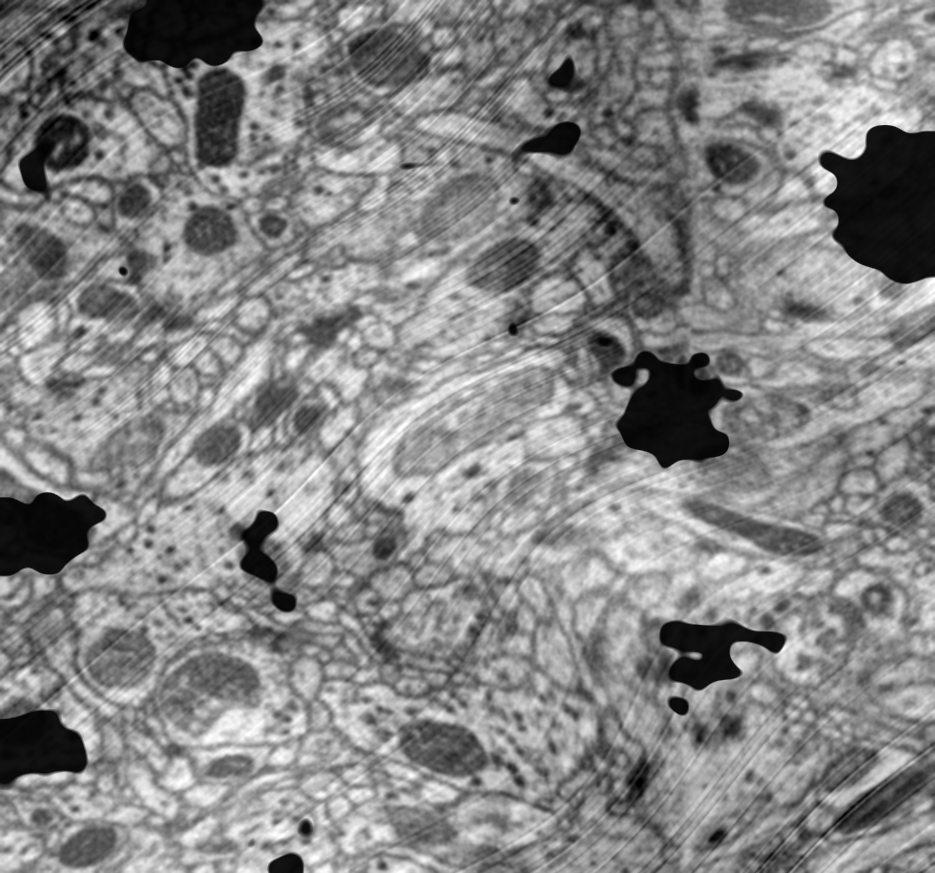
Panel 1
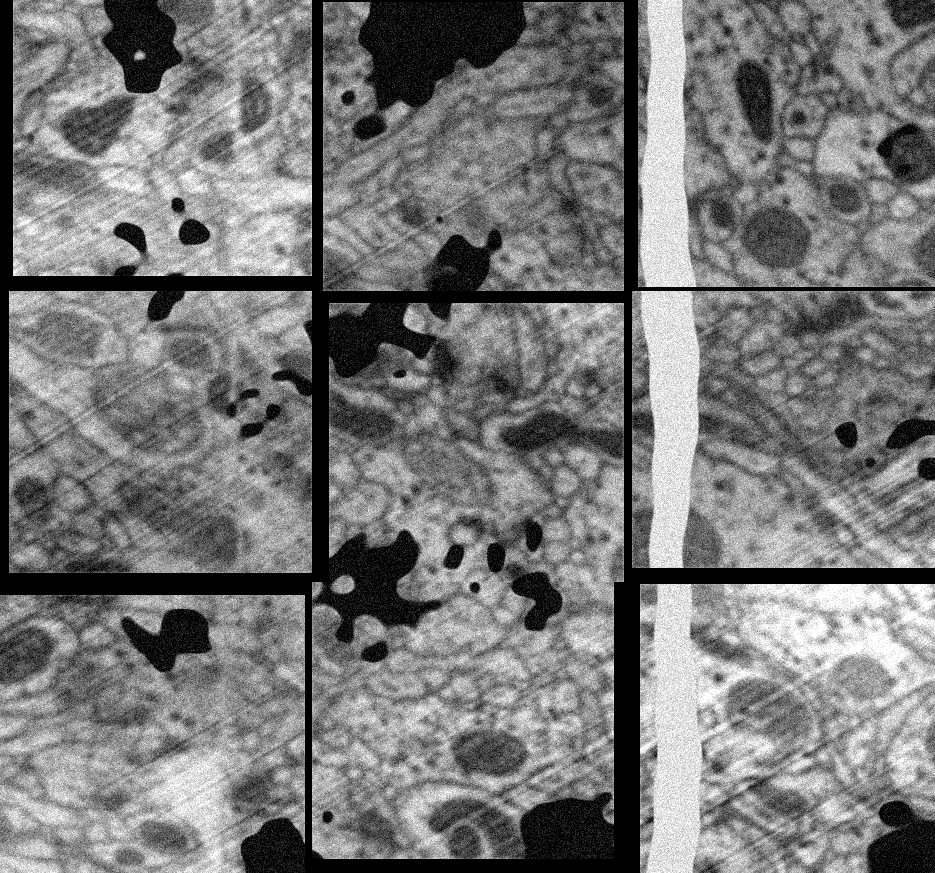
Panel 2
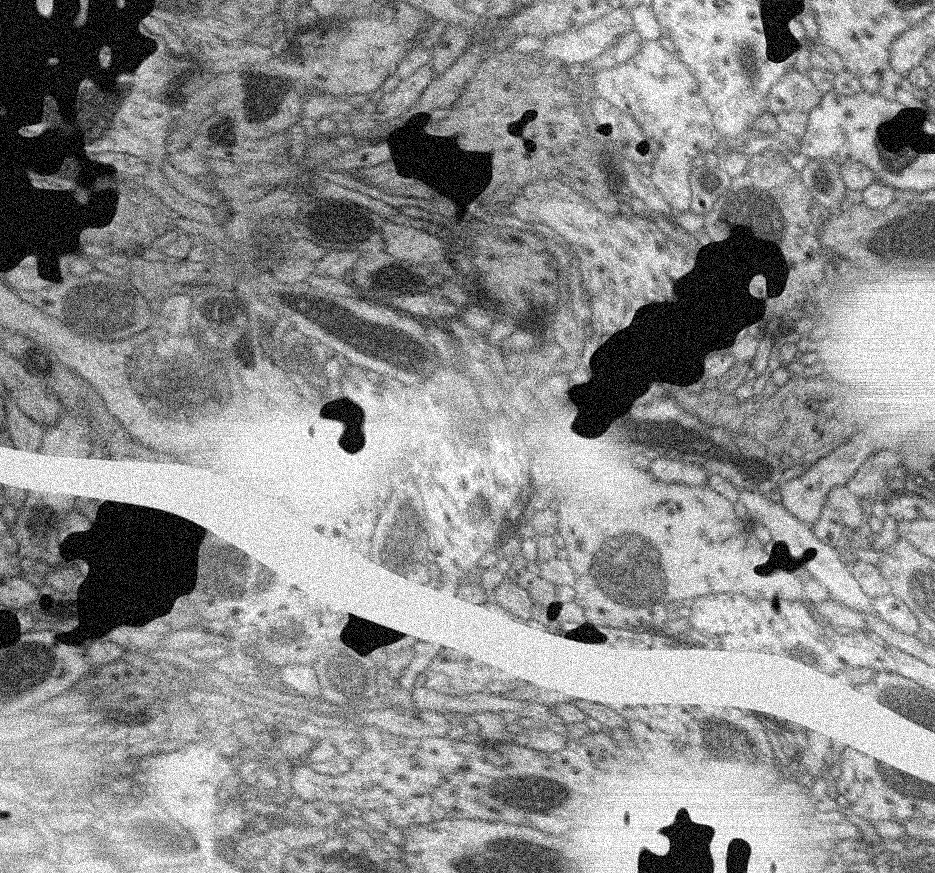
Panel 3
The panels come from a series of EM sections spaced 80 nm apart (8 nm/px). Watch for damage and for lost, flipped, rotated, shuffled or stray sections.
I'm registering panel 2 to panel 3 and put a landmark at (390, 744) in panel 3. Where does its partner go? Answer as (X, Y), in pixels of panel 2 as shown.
(383, 708)

